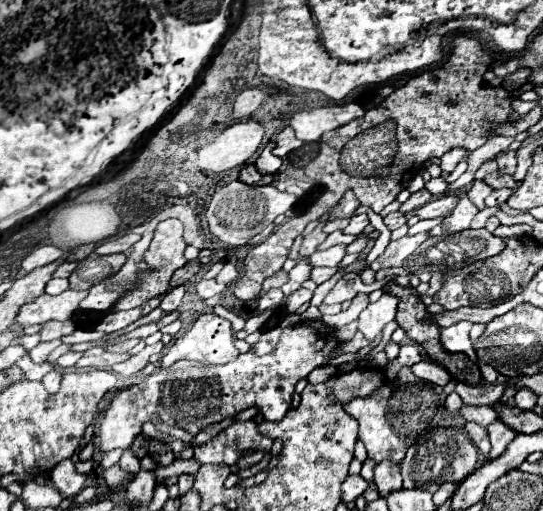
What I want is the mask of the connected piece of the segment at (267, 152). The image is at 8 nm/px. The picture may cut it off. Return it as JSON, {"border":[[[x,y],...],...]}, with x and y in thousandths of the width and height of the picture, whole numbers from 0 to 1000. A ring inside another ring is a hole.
{"border":[[[495,280],[495,284],[484,292],[484,299],[477,303],[477,311],[470,315],[470,323],[473,323],[473,331],[477,331],[481,342],[510,339],[510,331],[517,327],[517,311],[506,307],[499,295],[503,295],[503,280]]]}

